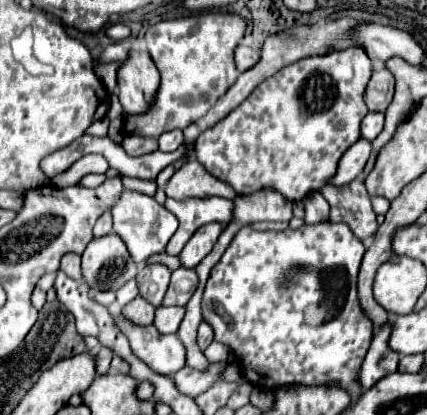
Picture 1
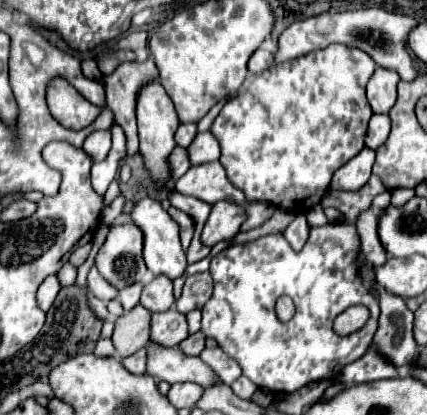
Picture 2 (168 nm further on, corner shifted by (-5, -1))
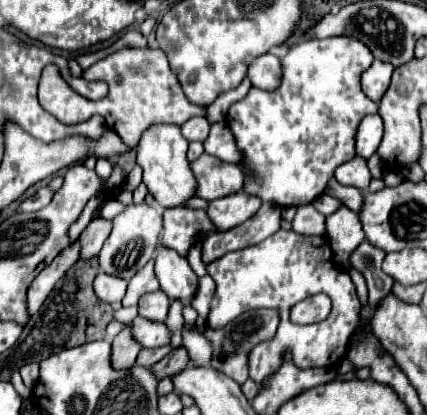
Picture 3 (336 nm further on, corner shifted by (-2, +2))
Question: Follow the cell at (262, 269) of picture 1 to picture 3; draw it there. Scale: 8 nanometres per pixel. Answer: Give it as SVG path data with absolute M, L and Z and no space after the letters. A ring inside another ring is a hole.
M279 229L275 235L257 243L255 247L247 247L243 251L231 251L223 255L219 261L211 261L207 265L207 273L215 279L217 289L209 307L207 327L221 329L239 317L243 311L273 307L279 309L281 323L271 341L263 341L255 345L249 353L249 377L255 383L263 383L271 373L281 367L281 353L289 347L293 351L293 363L299 369L335 369L339 361L347 355L351 337L359 329L361 323L361 301L357 297L355 285L347 271L339 269L333 261L331 245L325 237L305 237L295 231ZM325 293L331 297L333 309L327 319L311 325L295 325L289 319L289 311L299 301Z

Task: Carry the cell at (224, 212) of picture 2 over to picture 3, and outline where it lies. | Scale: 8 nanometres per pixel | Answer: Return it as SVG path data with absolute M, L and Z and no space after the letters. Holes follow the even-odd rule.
M239 191L237 195L227 195L211 201L207 207L207 217L211 219L217 231L227 231L247 221L251 215L257 213L259 207L261 207L259 197L249 197L247 193Z

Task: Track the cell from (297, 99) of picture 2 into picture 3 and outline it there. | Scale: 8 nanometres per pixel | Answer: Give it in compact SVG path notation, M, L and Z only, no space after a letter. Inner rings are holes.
M329 37L309 39L293 45L281 59L283 79L277 89L263 91L251 87L245 99L231 105L227 113L227 125L235 135L235 143L241 153L239 167L249 169L245 175L243 191L271 201L279 207L297 207L313 203L327 187L333 171L353 159L355 135L361 119L369 113L377 113L377 105L361 91L361 73L373 63L371 51L353 37Z

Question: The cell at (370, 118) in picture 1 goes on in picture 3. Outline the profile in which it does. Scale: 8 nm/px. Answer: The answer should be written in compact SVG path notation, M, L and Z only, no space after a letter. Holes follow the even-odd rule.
M379 113L367 115L357 129L357 155L369 159L377 151L377 147L381 143L381 137L383 137L381 115Z

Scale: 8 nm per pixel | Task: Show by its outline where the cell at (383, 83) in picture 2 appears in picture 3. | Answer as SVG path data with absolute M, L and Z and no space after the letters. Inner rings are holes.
M373 61L373 65L363 73L361 77L361 89L363 93L367 93L367 97L375 103L379 103L379 99L385 95L391 75L393 75L393 65L391 63L383 63L383 61Z

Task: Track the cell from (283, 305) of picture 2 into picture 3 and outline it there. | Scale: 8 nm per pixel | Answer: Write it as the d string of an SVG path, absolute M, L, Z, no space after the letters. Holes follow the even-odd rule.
M253 309L253 311L247 311L247 313L239 315L235 321L231 321L223 329L211 331L207 327L205 329L205 337L213 343L213 353L215 353L215 357L213 357L213 361L209 365L215 367L217 371L229 375L231 379L235 379L239 385L243 385L249 379L249 375L247 375L247 353L249 353L249 347L255 347L257 343L271 339L275 335L275 331L277 331L277 325L279 325L277 309Z

